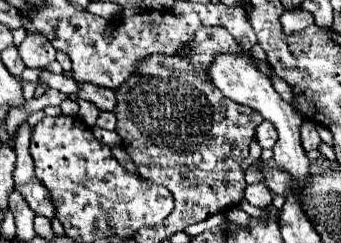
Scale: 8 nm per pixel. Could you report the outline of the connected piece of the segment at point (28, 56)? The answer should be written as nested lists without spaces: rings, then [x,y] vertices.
[[[27,33],[25,41],[19,45],[19,55],[29,69],[45,69],[55,61],[55,53],[49,39],[41,33]]]

